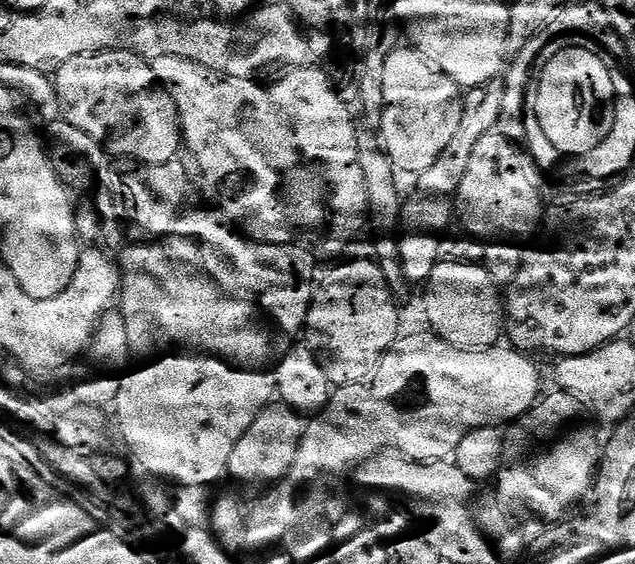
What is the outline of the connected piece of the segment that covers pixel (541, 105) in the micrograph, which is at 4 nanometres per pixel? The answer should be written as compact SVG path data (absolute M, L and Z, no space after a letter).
M586 45L566 47L545 60L536 79L538 123L544 125L548 141L563 156L577 157L599 147L612 133L616 118L615 72Z

